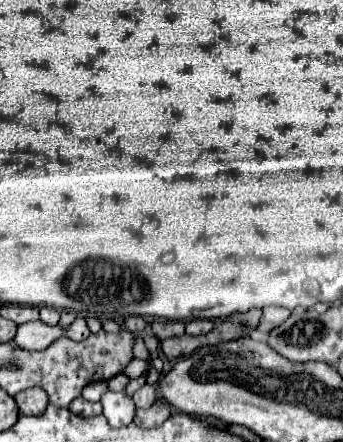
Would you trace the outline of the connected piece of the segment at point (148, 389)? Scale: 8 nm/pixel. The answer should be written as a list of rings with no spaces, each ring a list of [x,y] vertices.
[[[145,383],[143,387],[139,387],[139,389],[133,393],[133,401],[135,401],[135,405],[141,407],[141,409],[149,409],[155,399],[157,399],[157,385]]]

